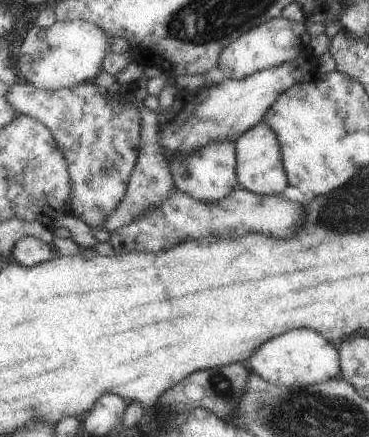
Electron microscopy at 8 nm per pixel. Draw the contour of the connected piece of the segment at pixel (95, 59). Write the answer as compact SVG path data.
M56 20L46 29L33 25L19 48L16 72L22 81L48 91L97 81L102 77L102 60L110 49L109 45L109 39L95 23Z

